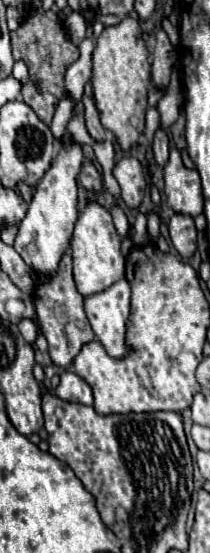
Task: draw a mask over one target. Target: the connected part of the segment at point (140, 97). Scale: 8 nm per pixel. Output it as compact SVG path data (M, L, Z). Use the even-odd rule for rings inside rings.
M124 17L118 25L106 27L96 41L92 61L92 87L100 119L104 127L116 135L120 147L124 151L130 151L130 147L138 143L138 137L144 131L144 113L148 107L146 95L148 87L152 85L148 47L142 39L142 29L138 21L132 17Z

